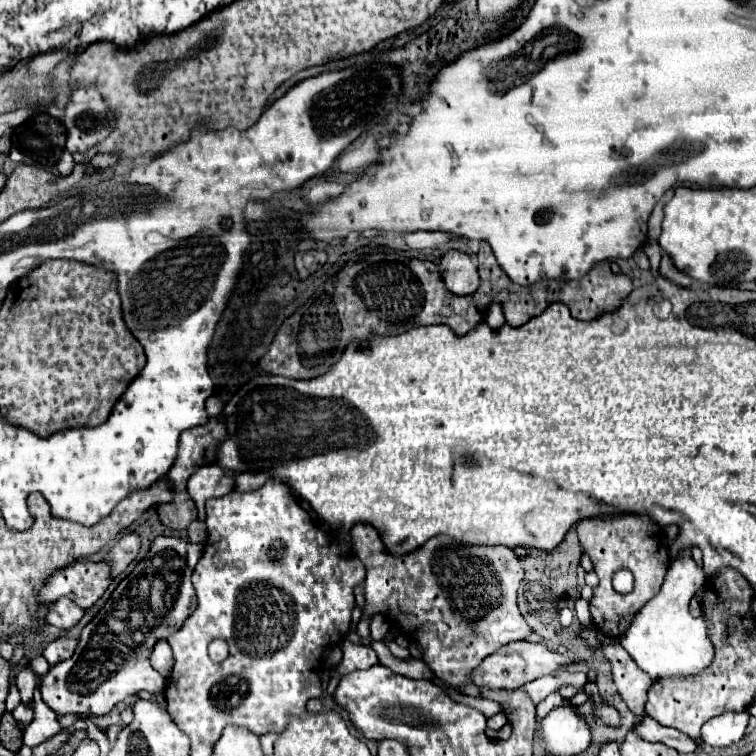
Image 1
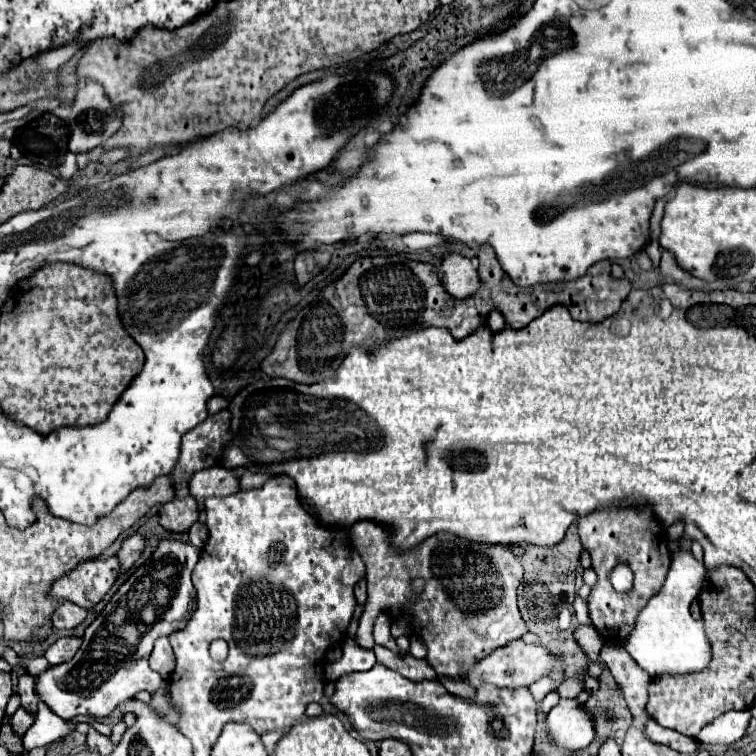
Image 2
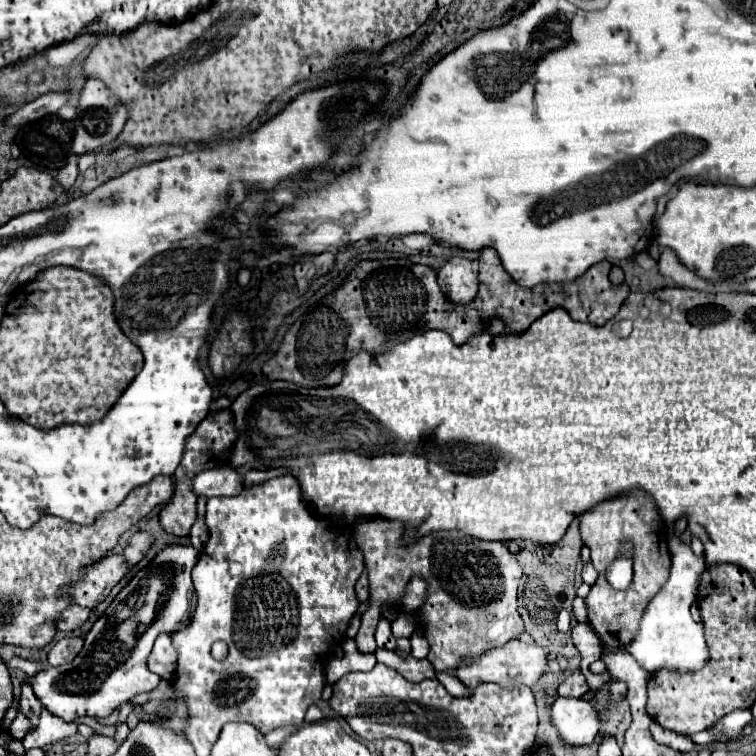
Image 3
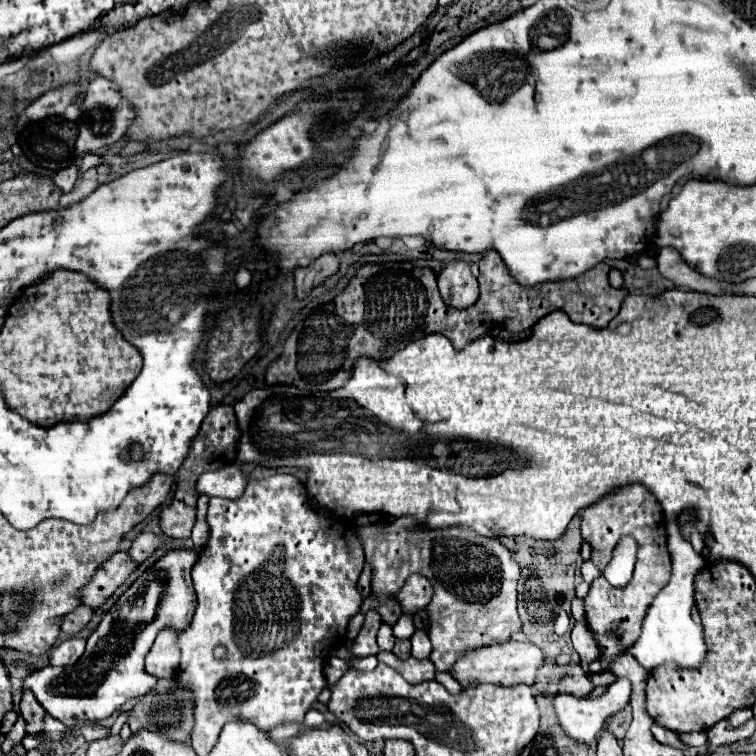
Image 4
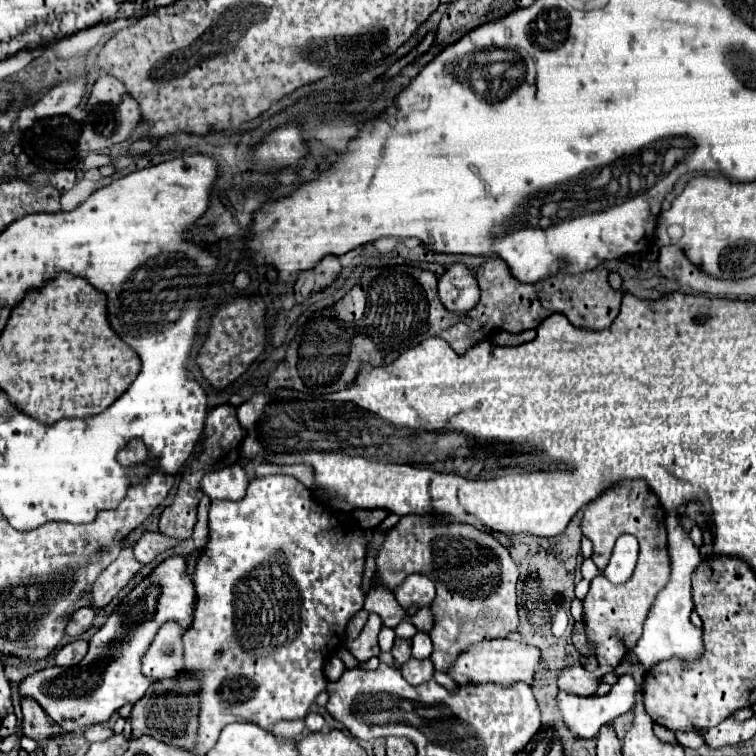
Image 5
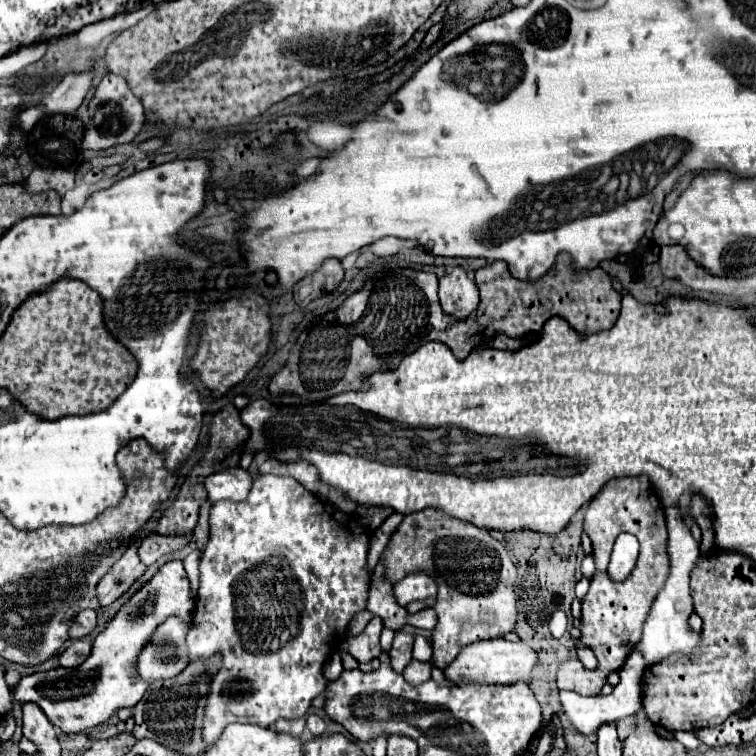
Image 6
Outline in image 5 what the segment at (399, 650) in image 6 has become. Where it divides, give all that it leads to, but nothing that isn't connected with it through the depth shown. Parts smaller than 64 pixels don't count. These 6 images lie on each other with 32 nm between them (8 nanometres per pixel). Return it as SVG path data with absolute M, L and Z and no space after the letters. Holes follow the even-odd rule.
M396 638L394 648L392 648L392 656L396 658L396 664L404 664L410 658L410 640L408 638Z

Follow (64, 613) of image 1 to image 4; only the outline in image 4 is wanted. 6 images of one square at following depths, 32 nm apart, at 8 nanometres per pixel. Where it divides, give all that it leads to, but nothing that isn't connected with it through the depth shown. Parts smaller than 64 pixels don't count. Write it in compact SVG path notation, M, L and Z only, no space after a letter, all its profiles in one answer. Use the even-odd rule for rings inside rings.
M76 606L72 612L62 616L62 626L60 628L66 634L76 634L76 632L80 632L90 622L90 616L92 616L92 608Z

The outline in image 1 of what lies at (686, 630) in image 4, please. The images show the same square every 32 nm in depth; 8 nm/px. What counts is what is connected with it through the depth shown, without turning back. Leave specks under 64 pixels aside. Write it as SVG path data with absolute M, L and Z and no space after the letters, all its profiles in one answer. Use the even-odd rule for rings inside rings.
M678 556L668 568L660 592L646 602L646 606L634 616L628 632L620 638L620 646L654 682L670 676L702 672L712 662L714 646L708 636L708 624L703 616L694 618L688 612L690 600L704 582L706 576L702 568L698 568L692 558Z

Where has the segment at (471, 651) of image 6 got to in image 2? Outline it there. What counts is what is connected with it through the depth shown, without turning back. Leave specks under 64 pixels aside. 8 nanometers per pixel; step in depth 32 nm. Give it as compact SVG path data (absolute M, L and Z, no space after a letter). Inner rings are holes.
M514 640L512 644L506 644L504 648L498 648L496 652L488 654L472 672L468 672L468 682L478 688L480 684L494 684L498 688L522 688L538 678L550 674L556 664L562 664L564 656L550 654L542 644L528 644L524 640Z

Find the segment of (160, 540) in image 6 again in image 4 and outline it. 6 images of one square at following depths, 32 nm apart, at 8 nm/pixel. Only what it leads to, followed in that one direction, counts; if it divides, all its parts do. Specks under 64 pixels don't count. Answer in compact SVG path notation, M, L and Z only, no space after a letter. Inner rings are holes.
M140 532L140 534L132 540L132 546L130 546L130 550L128 550L128 556L130 556L136 564L140 564L140 562L144 562L158 546L160 546L160 538L158 538L158 536L154 536L154 534L150 534L150 532Z

